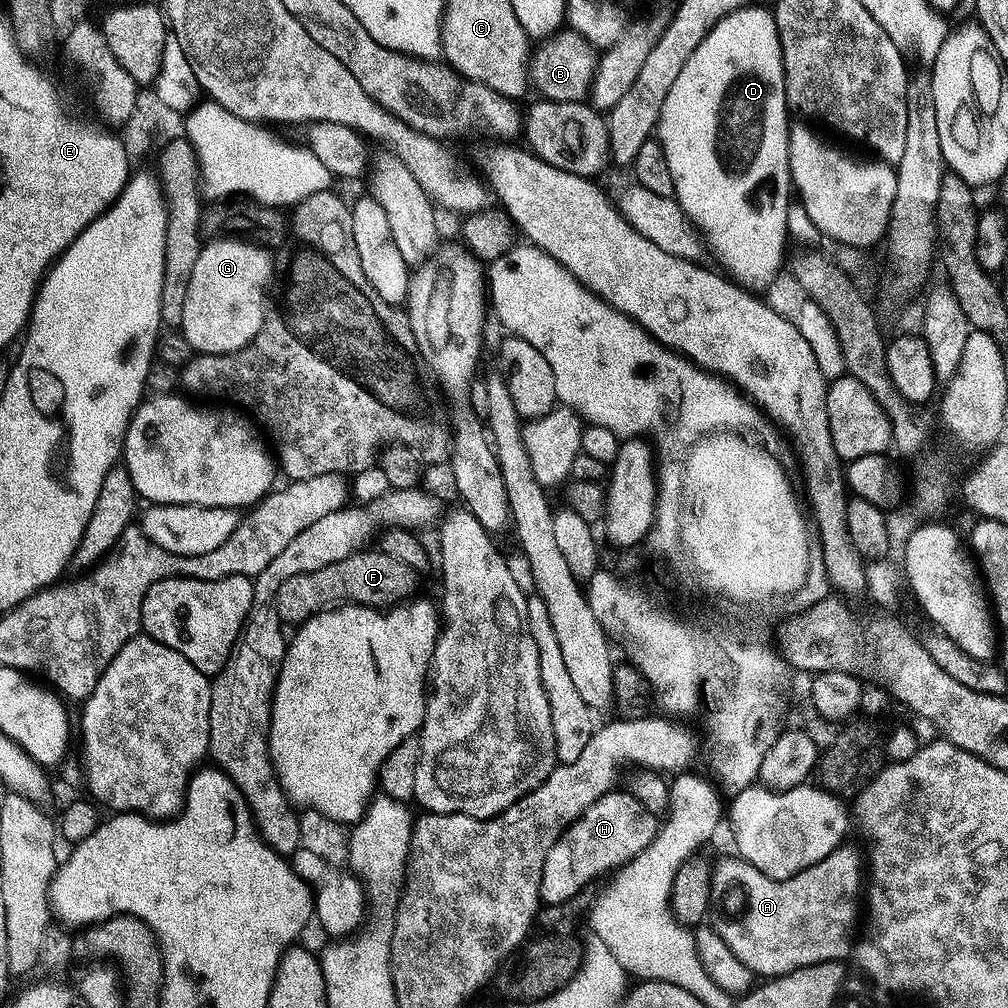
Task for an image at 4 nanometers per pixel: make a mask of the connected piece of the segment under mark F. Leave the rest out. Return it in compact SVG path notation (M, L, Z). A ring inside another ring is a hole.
M379 550L368 551L355 552L344 560L330 562L330 566L322 566L322 570L294 574L294 578L282 582L276 591L275 603L281 621L285 625L299 626L316 613L345 602L365 606L395 606L411 597L412 587L418 580L417 573L410 566L402 566L402 562L390 558L390 554L382 554Z

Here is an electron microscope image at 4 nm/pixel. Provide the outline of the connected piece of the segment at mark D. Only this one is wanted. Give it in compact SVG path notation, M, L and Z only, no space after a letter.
M749 6L746 8L739 8L734 10L726 18L722 18L716 23L710 30L710 34L706 34L706 38L702 38L702 42L694 50L694 54L690 54L690 58L682 66L682 74L678 74L678 78L674 82L674 86L670 86L670 94L666 94L666 102L662 106L660 111L660 122L658 125L658 139L662 150L666 154L666 162L670 162L670 174L674 178L674 199L682 206L684 213L691 218L696 229L700 231L700 235L704 238L704 243L712 252L716 255L716 260L721 264L719 267L723 269L725 273L731 279L735 280L741 288L747 288L749 290L764 290L767 289L768 284L782 271L786 264L786 256L784 260L784 243L789 243L790 237L787 228L787 210L790 203L790 197L793 195L794 189L792 187L792 175L790 174L790 166L788 165L788 129L790 127L790 109L788 107L788 99L784 93L784 67L782 66L782 46L780 45L780 39L778 38L778 26L776 25L776 17L771 11L768 12L764 8L755 8L755 6Z

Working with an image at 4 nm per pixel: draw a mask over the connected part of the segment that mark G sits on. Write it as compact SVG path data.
M248 238L209 239L194 262L179 327L193 353L217 356L250 343L264 321L264 295L269 295L273 280L274 256L267 247Z

